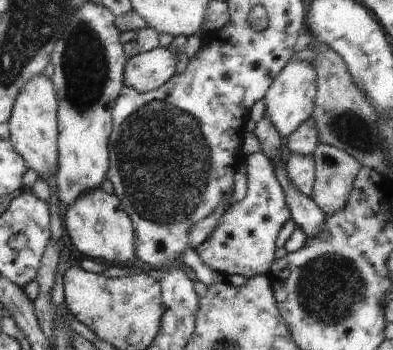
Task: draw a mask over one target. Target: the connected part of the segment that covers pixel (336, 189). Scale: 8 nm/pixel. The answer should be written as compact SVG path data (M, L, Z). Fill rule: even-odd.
M321 142L312 150L312 157L316 177L310 197L325 215L336 213L345 208L361 164L343 150Z

